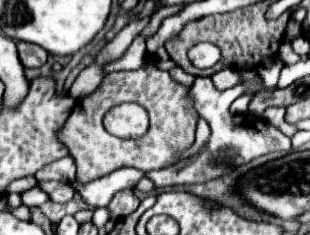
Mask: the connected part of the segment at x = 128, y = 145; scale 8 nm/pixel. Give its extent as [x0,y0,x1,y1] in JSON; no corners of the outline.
[59,57,197,183]

